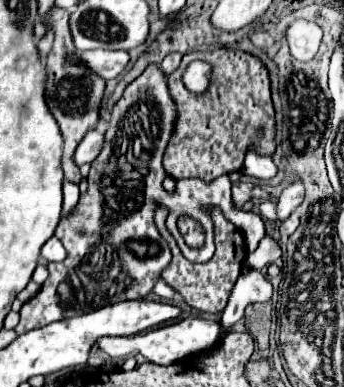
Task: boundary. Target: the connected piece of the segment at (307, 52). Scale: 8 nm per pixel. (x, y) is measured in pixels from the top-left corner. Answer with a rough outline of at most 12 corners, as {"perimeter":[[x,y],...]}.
{"perimeter":[[295,21],[287,29],[291,55],[311,61],[323,31],[311,21]]}

